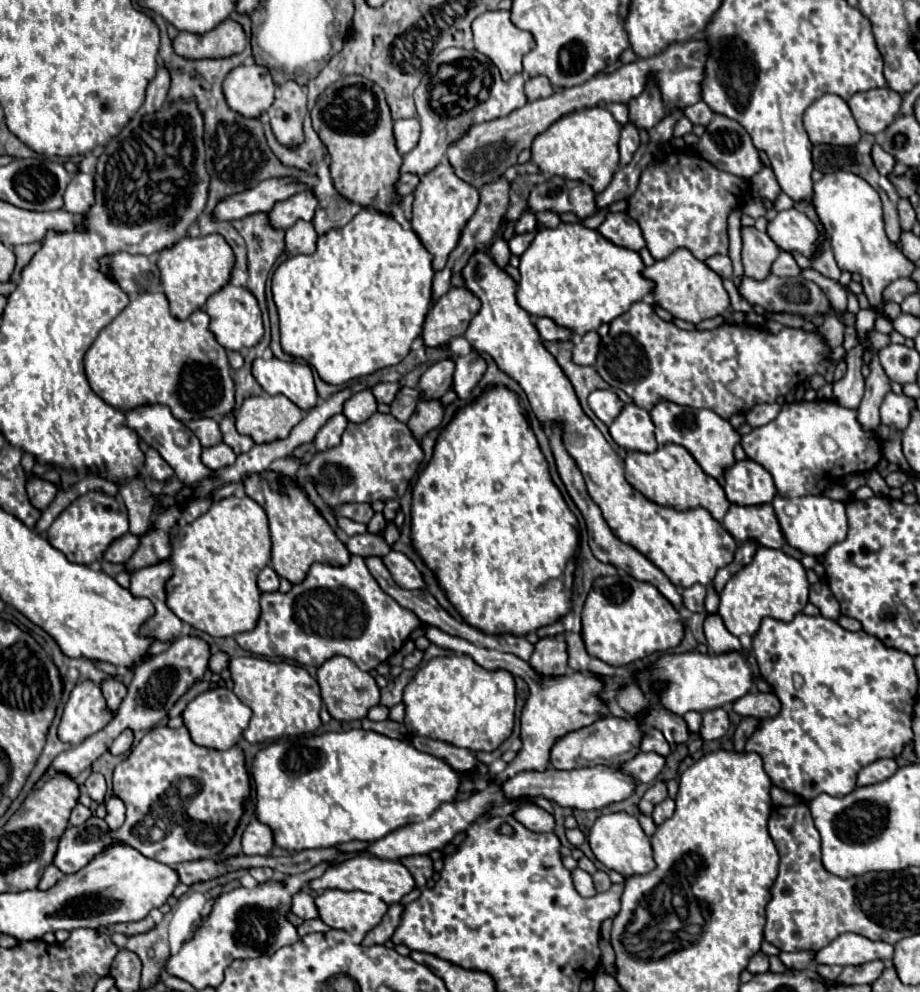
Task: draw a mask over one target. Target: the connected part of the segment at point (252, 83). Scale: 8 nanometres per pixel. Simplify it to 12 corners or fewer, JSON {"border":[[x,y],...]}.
{"border":[[240,65],[222,89],[228,107],[252,119],[272,105],[266,67]]}

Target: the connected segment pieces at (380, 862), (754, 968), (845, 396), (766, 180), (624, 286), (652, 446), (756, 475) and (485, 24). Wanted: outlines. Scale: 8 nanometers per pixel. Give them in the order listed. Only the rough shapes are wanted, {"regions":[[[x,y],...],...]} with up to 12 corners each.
{"regions":[[[358,855],[310,887],[358,891],[398,903],[414,889],[400,861]],[[754,953],[746,967],[750,973],[768,971],[768,955]],[[862,347],[850,349],[846,375],[832,385],[842,407],[858,409],[864,395]],[[766,163],[752,175],[754,197],[776,203],[782,187]],[[540,229],[516,301],[582,337],[652,293],[636,251]],[[626,405],[610,425],[612,439],[628,451],[654,453],[648,411]],[[752,459],[724,475],[730,503],[762,505],[776,497],[772,475]],[[510,11],[474,19],[476,51],[488,55],[504,79],[522,71],[536,45],[510,21]]]}

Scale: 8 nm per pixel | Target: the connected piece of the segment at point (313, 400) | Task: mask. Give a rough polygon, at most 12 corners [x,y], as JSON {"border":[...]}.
{"border":[[272,357],[252,375],[268,395],[286,395],[302,411],[316,407],[312,369]]}

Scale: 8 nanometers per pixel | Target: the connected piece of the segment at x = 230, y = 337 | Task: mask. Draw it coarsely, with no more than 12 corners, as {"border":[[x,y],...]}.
{"border":[[226,283],[204,305],[230,351],[264,335],[256,297]]}

